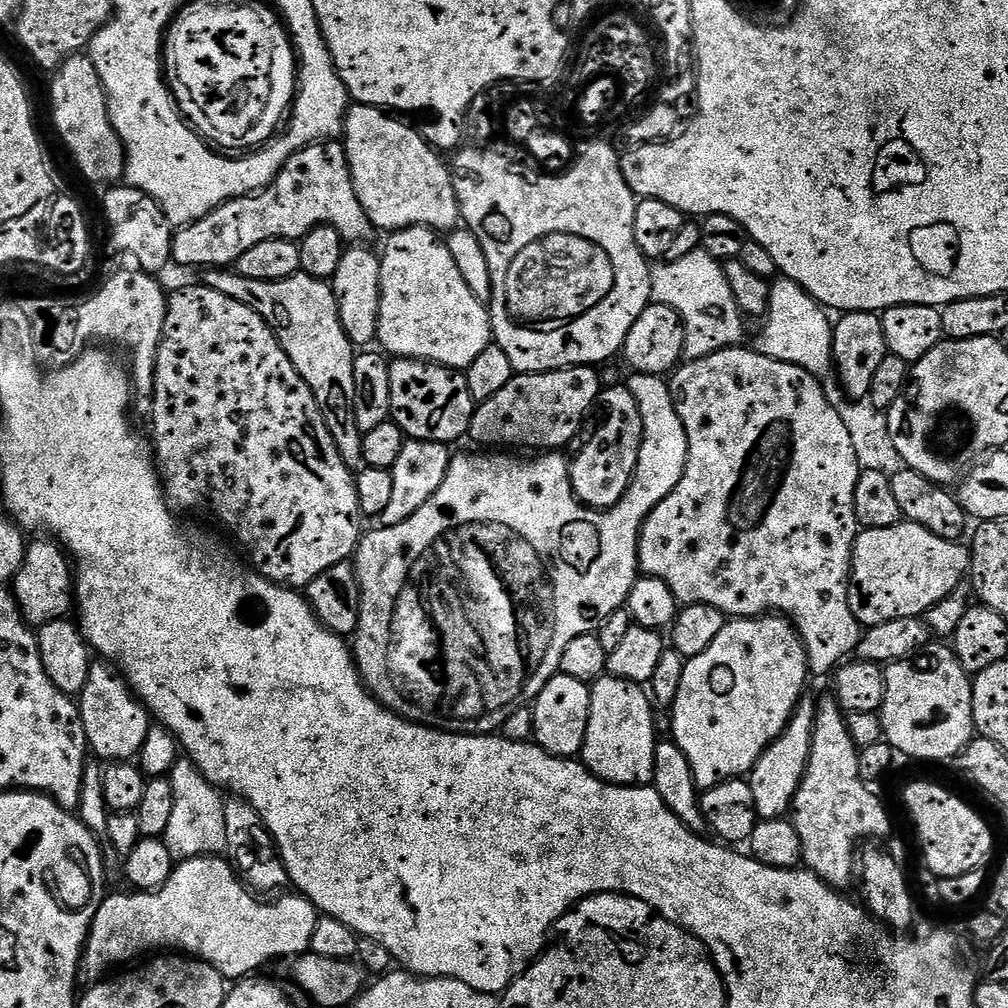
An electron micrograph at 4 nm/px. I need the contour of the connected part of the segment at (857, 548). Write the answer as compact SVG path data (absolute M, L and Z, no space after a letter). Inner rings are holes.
M901 522L894 526L886 526L885 528L865 528L857 535L856 545L852 547L852 579L848 582L848 601L850 602L850 610L854 614L854 618L857 622L868 628L878 626L882 622L894 622L894 618L910 618L911 616L923 617L924 612L930 610L930 606L942 602L942 598L946 598L946 594L950 594L960 584L965 583L969 572L970 552L963 543L955 540L947 540L946 538L938 538L934 534L930 534L930 530L926 530L917 524L909 524L907 522Z

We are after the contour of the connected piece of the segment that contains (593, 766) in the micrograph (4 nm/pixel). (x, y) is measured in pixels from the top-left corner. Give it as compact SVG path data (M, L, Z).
M607 674L599 680L591 681L590 722L586 726L586 742L582 753L582 763L600 780L608 784L627 784L629 786L648 786L653 783L655 748L658 743L656 724L652 721L653 701L643 687L629 680L614 678Z

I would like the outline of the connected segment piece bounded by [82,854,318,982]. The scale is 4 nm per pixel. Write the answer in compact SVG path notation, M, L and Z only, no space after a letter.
M216 854L179 861L173 867L170 878L155 892L127 891L120 892L117 896L105 895L99 901L100 909L95 909L82 957L82 972L89 976L89 981L99 981L107 973L104 972L107 968L124 964L143 952L175 950L197 960L205 960L214 965L229 981L236 982L259 973L256 971L263 964L268 964L279 956L295 958L309 951L318 919L315 906L299 894L281 895L279 898L269 899L272 900L269 904L264 901L267 899L257 898L236 875L231 863Z

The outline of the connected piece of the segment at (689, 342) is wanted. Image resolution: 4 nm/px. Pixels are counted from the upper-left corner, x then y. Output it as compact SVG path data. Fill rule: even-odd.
M697 250L686 258L660 262L652 268L652 300L672 307L681 316L685 328L683 359L706 358L723 348L734 348L744 336L745 317L726 282L724 265L709 252Z

